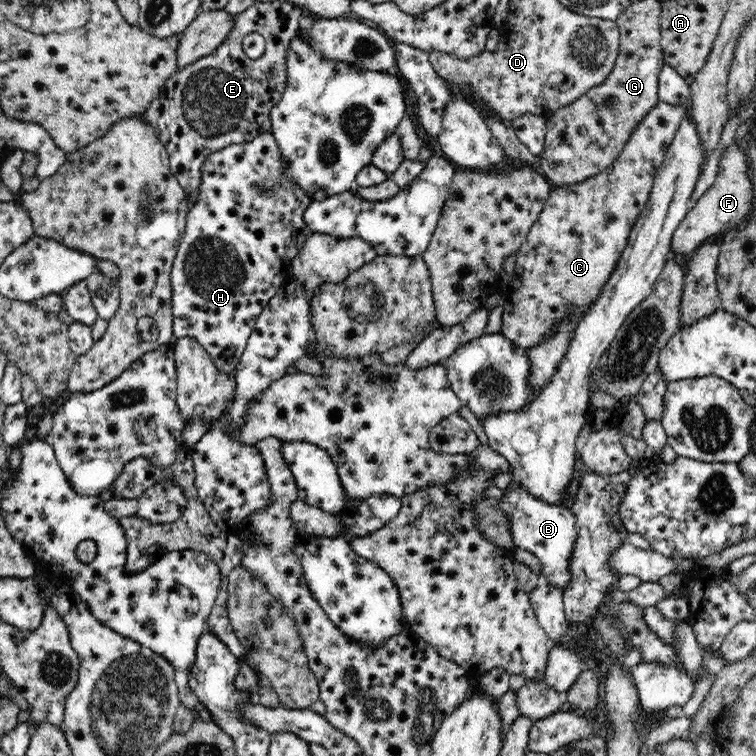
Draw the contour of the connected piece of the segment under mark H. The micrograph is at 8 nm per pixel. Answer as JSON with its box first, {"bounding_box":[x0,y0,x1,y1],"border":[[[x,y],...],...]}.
{"bounding_box":[171,133,312,374],"border":[[[270,133],[259,134],[254,140],[242,144],[230,144],[226,148],[219,149],[208,156],[208,160],[202,166],[202,184],[198,188],[198,200],[189,209],[184,234],[178,243],[177,253],[171,268],[171,289],[172,289],[172,312],[173,312],[173,335],[176,340],[185,337],[192,338],[200,343],[206,353],[212,358],[214,367],[220,374],[231,374],[240,363],[241,356],[246,349],[248,340],[252,335],[255,322],[262,309],[269,303],[277,290],[282,286],[285,278],[290,274],[293,258],[297,251],[302,248],[304,241],[311,235],[312,229],[304,220],[304,212],[310,206],[310,197],[298,186],[293,186],[285,178],[285,170],[281,167],[281,160],[278,152],[278,143]]]}

